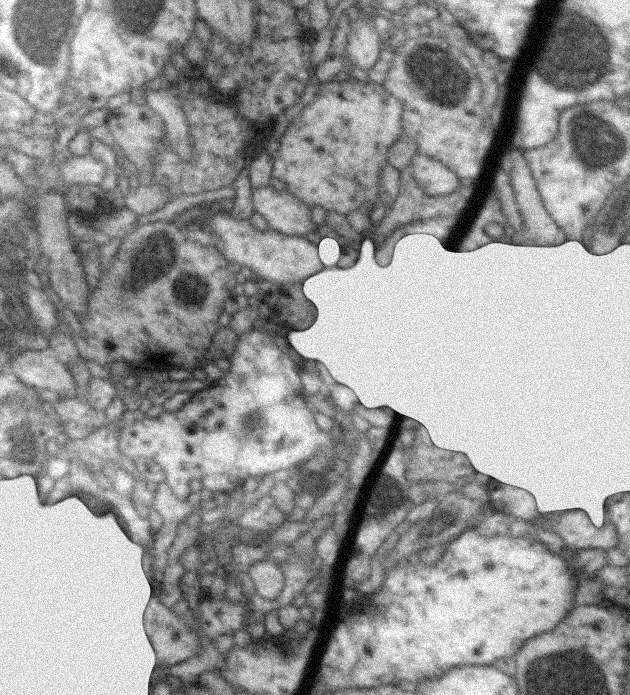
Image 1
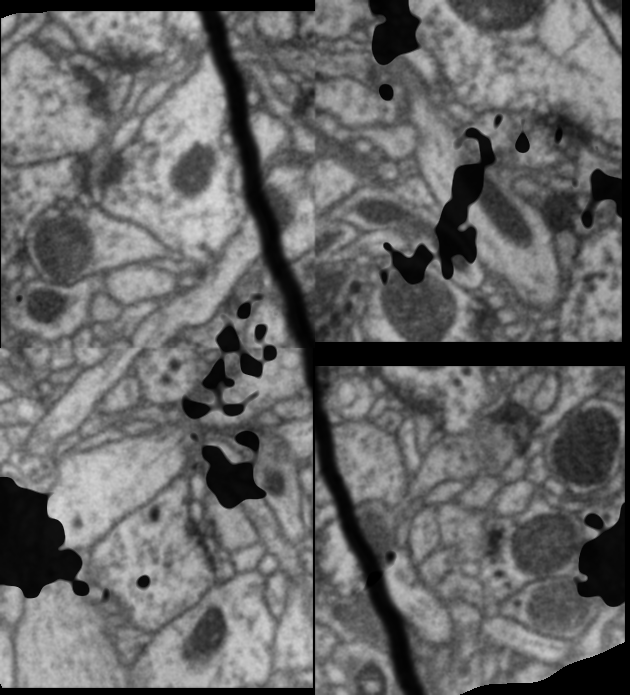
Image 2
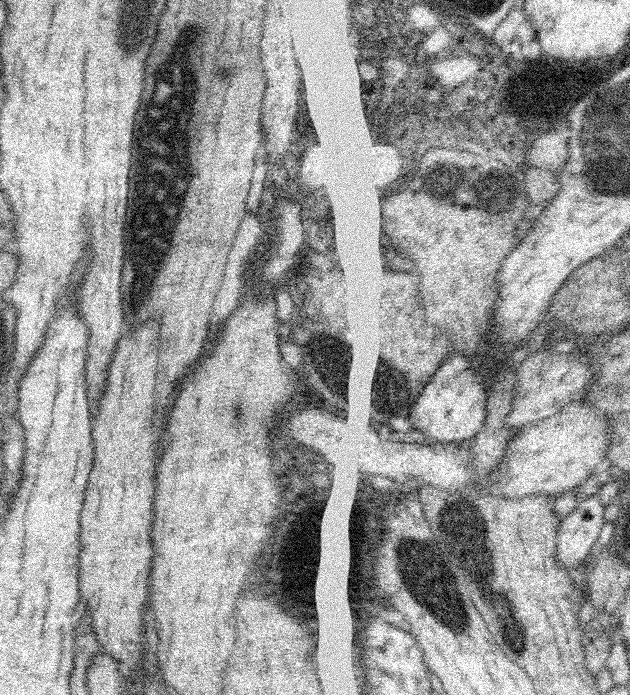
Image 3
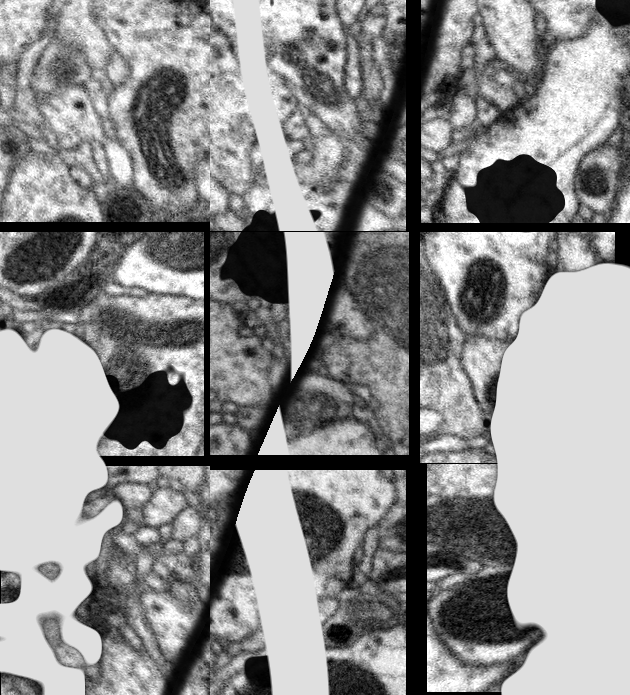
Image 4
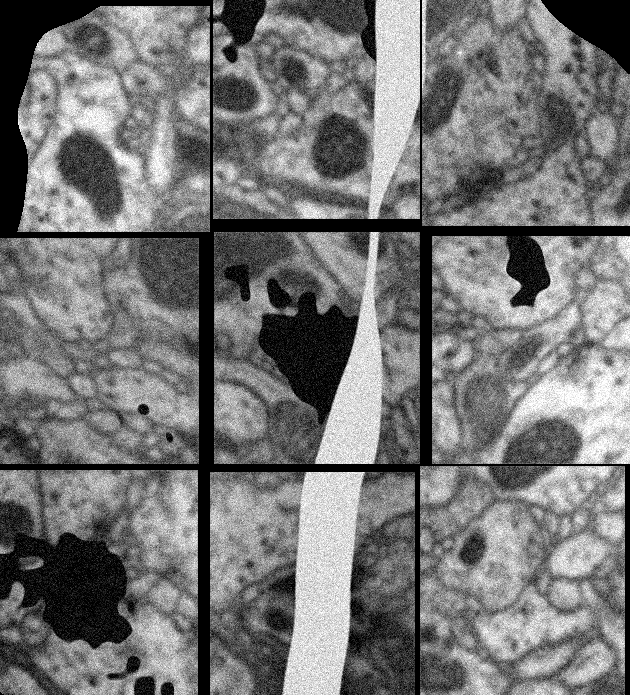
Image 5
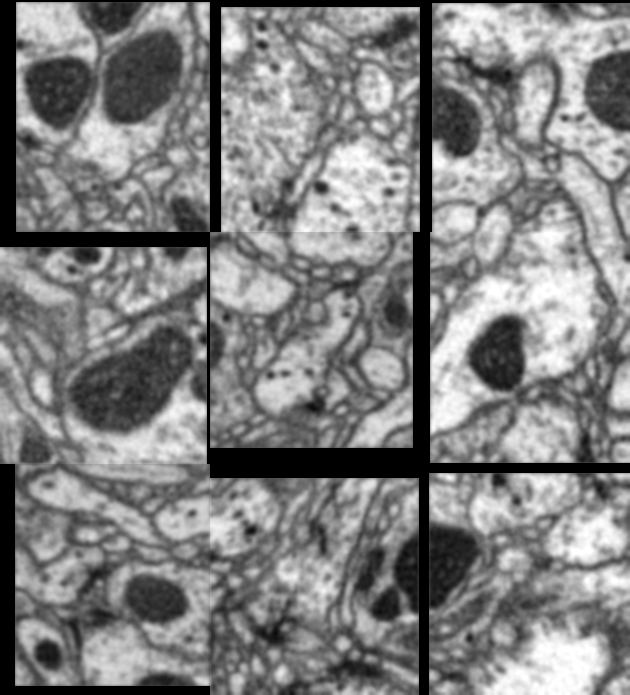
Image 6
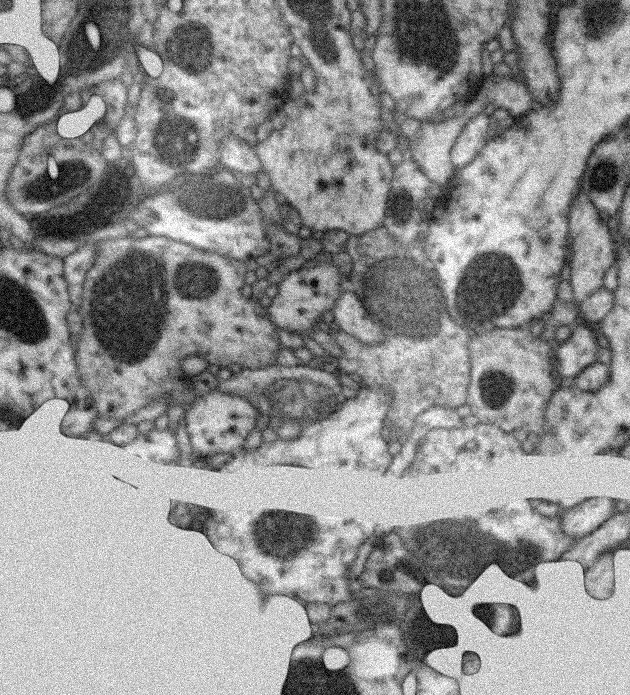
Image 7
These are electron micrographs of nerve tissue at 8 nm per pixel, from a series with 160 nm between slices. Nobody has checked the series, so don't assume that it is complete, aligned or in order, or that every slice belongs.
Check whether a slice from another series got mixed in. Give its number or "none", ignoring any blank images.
3

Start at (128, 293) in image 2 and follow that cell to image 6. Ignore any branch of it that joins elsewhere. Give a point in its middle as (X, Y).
(454, 224)

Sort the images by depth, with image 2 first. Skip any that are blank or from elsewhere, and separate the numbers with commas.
2, 1, 6, 5, 7, 4

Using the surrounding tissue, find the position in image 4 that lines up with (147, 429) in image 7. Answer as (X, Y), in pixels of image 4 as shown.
(155, 483)

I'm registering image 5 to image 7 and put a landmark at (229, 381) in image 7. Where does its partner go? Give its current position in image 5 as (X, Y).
(264, 381)

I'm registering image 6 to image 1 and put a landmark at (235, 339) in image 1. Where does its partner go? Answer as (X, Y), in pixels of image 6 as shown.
(254, 390)

